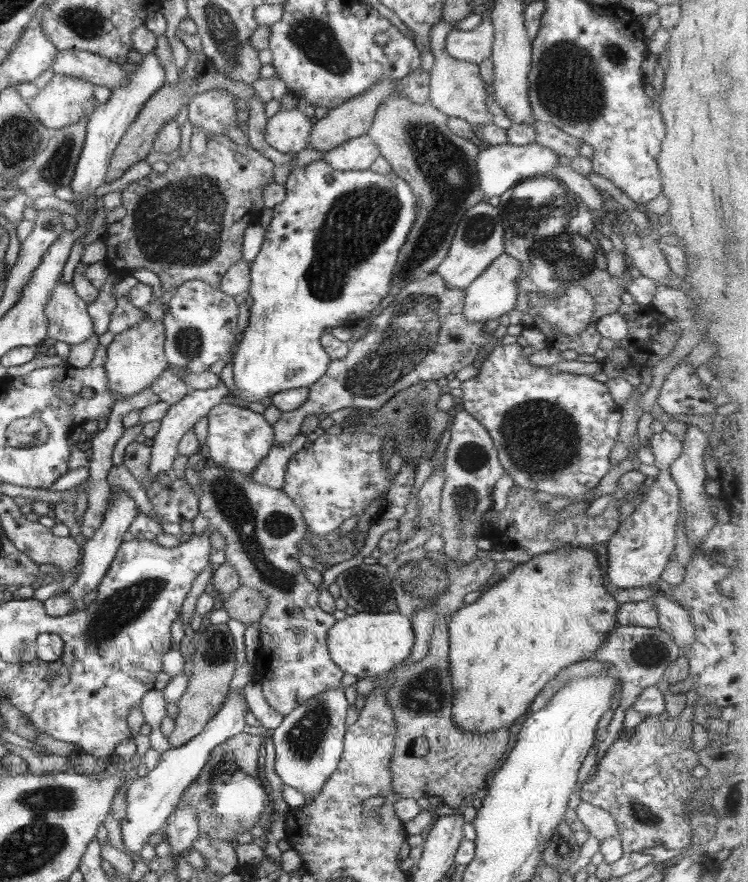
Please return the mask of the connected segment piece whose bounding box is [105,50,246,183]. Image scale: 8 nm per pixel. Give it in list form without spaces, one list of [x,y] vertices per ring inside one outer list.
[[[189,50],[188,62],[179,72],[178,81],[174,84],[165,84],[156,94],[150,96],[141,108],[138,116],[134,119],[134,122],[131,122],[126,129],[110,160],[105,182],[111,183],[113,180],[120,178],[128,170],[129,166],[146,159],[154,151],[154,140],[160,132],[161,126],[173,118],[176,119],[180,108],[187,106],[189,101],[193,100],[196,95],[209,92],[210,90],[226,89],[226,91],[230,90],[230,94],[232,92],[233,96],[234,88],[238,90],[236,92],[238,98],[246,99],[246,86],[244,84],[238,86],[236,82],[228,82],[225,76],[222,76],[220,72],[215,70],[212,62],[209,61],[202,51],[192,52],[192,50]]]

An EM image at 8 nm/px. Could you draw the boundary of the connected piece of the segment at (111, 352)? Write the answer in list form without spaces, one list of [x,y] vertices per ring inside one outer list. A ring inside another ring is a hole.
[[[147,315],[142,322],[137,322],[128,330],[115,334],[113,341],[106,347],[107,357],[103,367],[106,371],[108,386],[111,392],[117,394],[115,398],[122,399],[141,393],[145,388],[151,388],[152,383],[167,369],[169,362],[164,350],[165,328],[162,321],[152,321]]]

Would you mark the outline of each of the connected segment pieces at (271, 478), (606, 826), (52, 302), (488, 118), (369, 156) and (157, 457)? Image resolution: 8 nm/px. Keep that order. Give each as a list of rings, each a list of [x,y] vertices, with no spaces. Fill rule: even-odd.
[[[308,434],[299,436],[287,444],[276,444],[263,458],[263,461],[253,470],[251,480],[258,485],[282,489],[286,465],[293,454],[304,448]]]
[[[582,801],[575,810],[580,822],[588,828],[590,834],[602,842],[605,838],[619,836],[619,824],[615,818],[598,806]]]
[[[61,278],[58,279],[44,312],[47,316],[48,338],[73,345],[80,344],[95,334],[87,304],[77,296],[72,282],[66,284]]]
[[[443,21],[434,25],[430,31],[430,51],[434,58],[434,67],[430,73],[430,103],[449,117],[458,117],[471,125],[493,124],[493,116],[487,111],[488,85],[482,81],[479,66],[452,58],[444,50],[446,36],[452,31],[450,25]]]
[[[368,135],[348,140],[341,146],[326,152],[324,161],[334,170],[368,170],[374,161],[381,156],[380,149]]]
[[[220,381],[214,388],[209,388],[208,390],[190,390],[180,402],[171,405],[166,414],[159,420],[160,426],[153,438],[154,443],[151,446],[151,459],[149,462],[150,482],[155,482],[156,474],[174,470],[174,462],[179,455],[177,446],[180,439],[189,431],[189,428],[193,428],[201,418],[207,416],[212,408],[224,401],[224,396],[228,393],[228,387]]]

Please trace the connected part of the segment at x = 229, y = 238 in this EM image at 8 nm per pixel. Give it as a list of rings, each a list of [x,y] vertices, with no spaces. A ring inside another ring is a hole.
[[[208,134],[206,153],[197,156],[191,151],[169,163],[165,172],[152,171],[146,178],[131,182],[121,190],[126,214],[122,220],[108,223],[106,228],[106,261],[130,273],[141,268],[155,272],[165,291],[198,279],[218,289],[226,271],[243,259],[242,245],[245,228],[259,222],[265,204],[264,187],[273,181],[274,163],[248,144],[239,146],[226,134]]]

